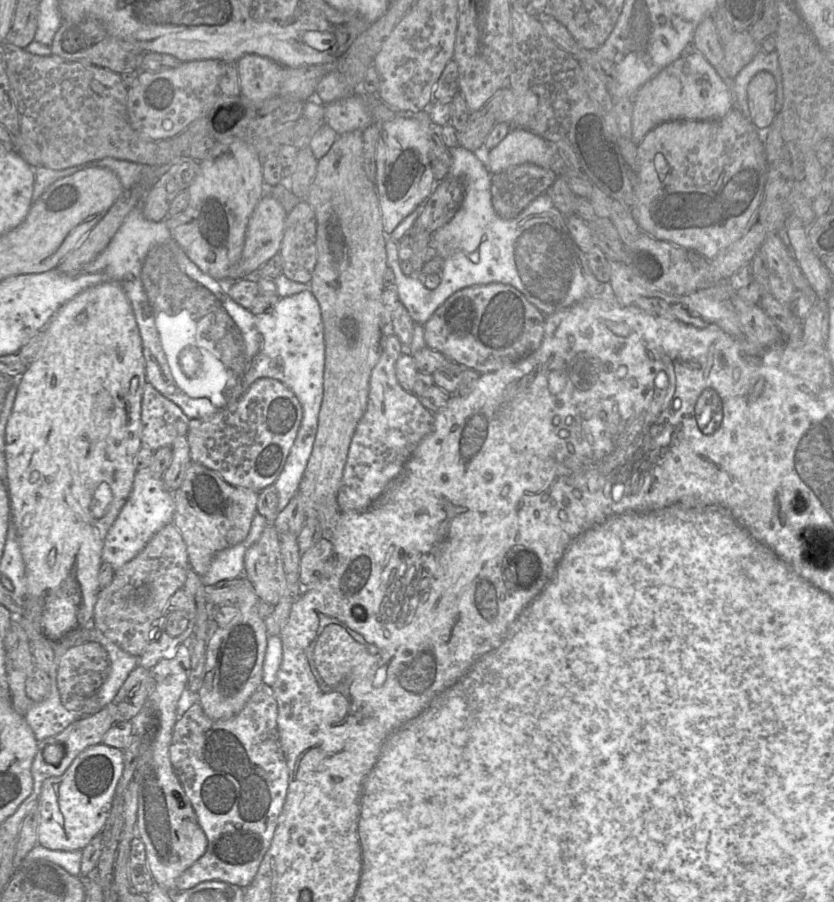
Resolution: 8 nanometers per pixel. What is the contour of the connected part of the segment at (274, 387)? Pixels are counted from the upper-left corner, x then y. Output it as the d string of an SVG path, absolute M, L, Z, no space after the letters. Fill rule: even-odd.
M261 378L251 384L246 393L230 407L215 415L189 421L187 440L192 463L217 472L228 484L260 492L275 483L280 475L302 421L302 406L295 394L282 382Z

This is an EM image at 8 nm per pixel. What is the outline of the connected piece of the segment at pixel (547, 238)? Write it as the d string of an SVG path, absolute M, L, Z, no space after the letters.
M461 146L449 148L452 156L452 165L448 178L461 179L465 185L463 202L453 216L444 226L433 232L429 245L435 247L438 256L444 259L440 272L441 281L437 288L428 289L420 278L405 276L400 269L398 257L398 241L409 233L416 219L421 215L424 203L417 206L412 213L404 218L394 231L387 235L385 248L387 266L395 275L395 289L399 301L405 306L414 323L424 325L434 312L447 298L456 291L474 285L490 283L508 284L519 290L526 299L536 306L545 316L554 314L587 298L599 295L608 284L602 284L590 270L585 253L575 243L564 216L553 204L546 193L535 198L521 213L512 219L502 219L495 212L491 200L491 177L487 167L474 155Z

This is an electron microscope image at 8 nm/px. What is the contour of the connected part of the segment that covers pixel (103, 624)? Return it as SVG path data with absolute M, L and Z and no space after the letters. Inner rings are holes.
M173 523L165 525L153 535L136 557L115 572L113 581L101 589L94 607L92 625L124 651L140 657L152 640L154 630L158 633L169 599L184 587L189 567L187 548L181 533Z

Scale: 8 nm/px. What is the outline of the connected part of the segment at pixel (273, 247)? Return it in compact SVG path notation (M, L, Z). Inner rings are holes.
M266 192L255 207L246 230L244 248L238 262L228 272L227 281L236 281L248 275L256 275L257 271L275 254L280 253L284 236L287 212L281 203L269 192Z

